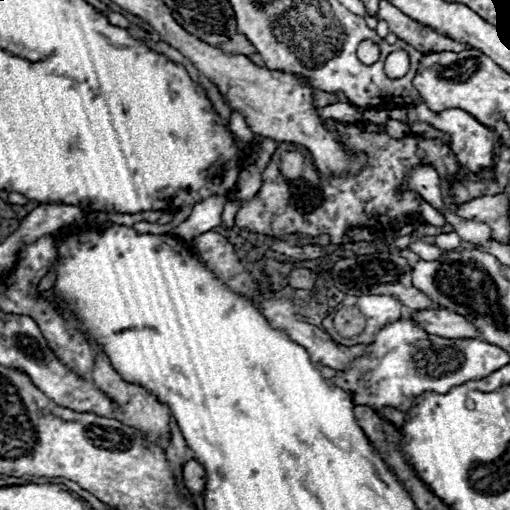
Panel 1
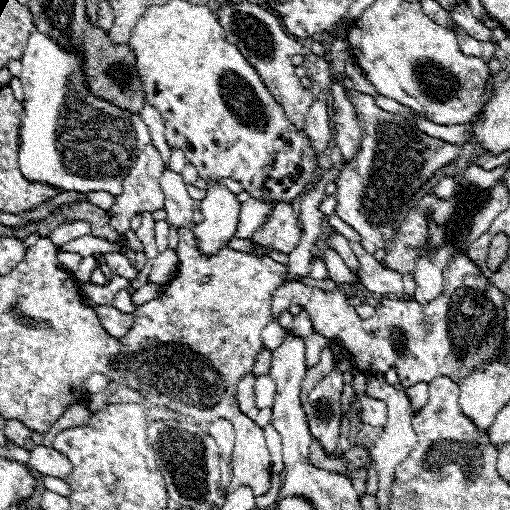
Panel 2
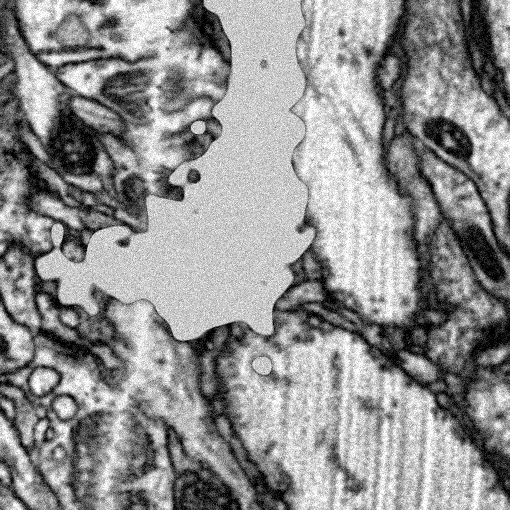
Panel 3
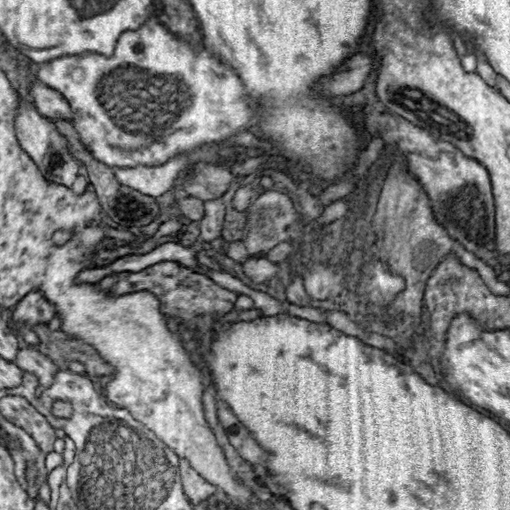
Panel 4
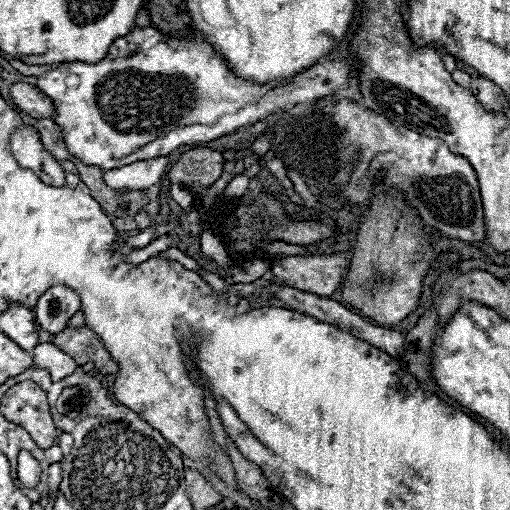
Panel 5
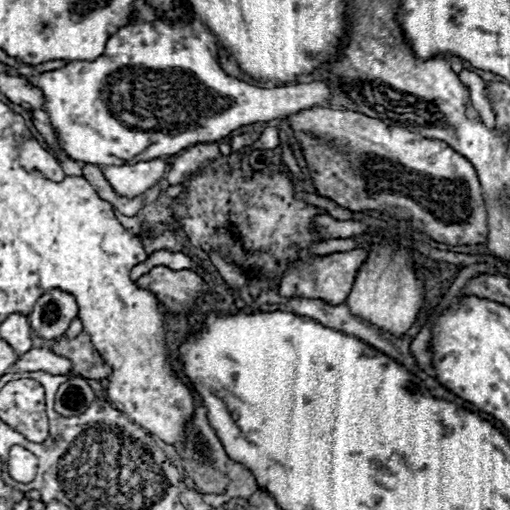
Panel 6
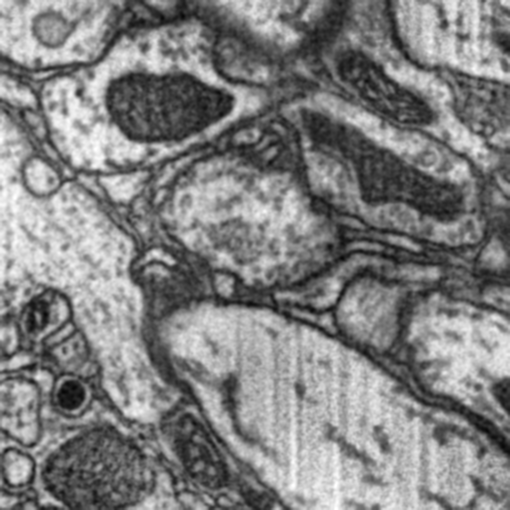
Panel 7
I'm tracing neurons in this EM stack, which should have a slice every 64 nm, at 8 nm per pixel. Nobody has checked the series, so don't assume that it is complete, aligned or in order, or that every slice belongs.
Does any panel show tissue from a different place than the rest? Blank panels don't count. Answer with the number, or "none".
2

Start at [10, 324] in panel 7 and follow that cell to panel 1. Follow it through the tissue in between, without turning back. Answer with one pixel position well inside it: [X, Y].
[474, 144]

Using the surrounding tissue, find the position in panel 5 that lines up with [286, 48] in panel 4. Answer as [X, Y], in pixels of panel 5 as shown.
[281, 46]

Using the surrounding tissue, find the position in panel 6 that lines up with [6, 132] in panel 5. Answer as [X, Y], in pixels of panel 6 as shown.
[8, 128]

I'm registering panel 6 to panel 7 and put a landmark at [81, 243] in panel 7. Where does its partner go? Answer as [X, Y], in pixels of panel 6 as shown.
[85, 241]

